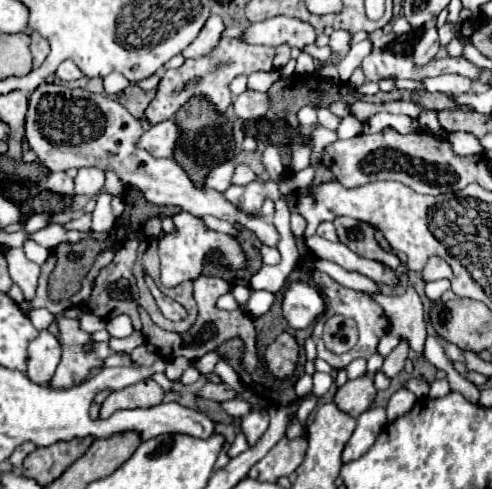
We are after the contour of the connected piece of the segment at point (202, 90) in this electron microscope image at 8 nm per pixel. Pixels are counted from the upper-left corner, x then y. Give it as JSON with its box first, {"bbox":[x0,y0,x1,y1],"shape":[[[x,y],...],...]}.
{"bbox":[146,39,274,123],"shape":[[[222,39],[220,45],[210,55],[200,57],[200,59],[186,59],[186,63],[182,67],[164,71],[164,75],[160,77],[160,83],[158,83],[158,91],[146,109],[146,119],[150,123],[162,123],[162,121],[170,119],[194,95],[204,95],[206,99],[210,99],[216,105],[216,109],[220,113],[226,113],[226,107],[230,107],[230,89],[228,89],[230,81],[242,73],[270,71],[272,59],[274,59],[272,47],[250,47],[244,41]]]}

